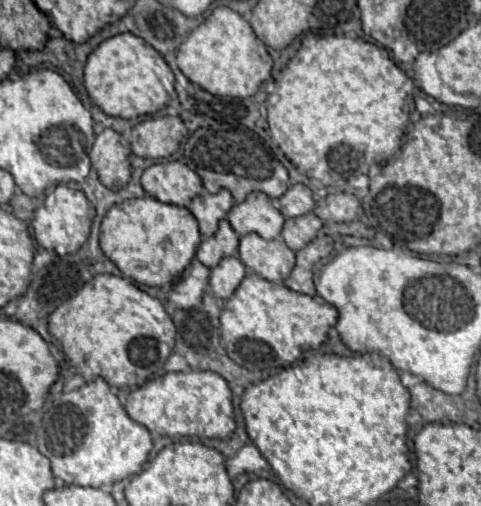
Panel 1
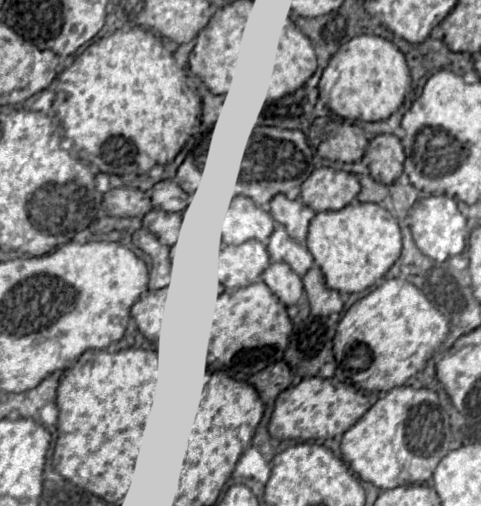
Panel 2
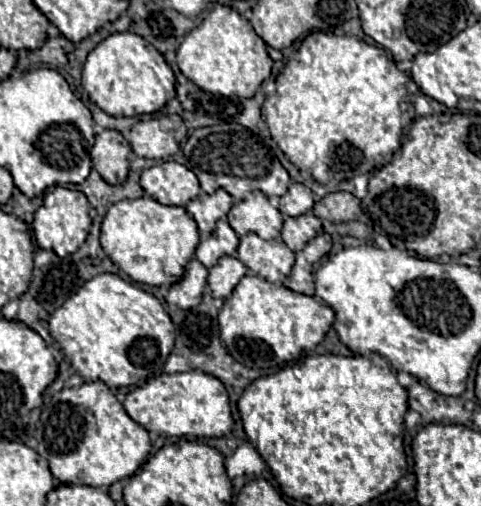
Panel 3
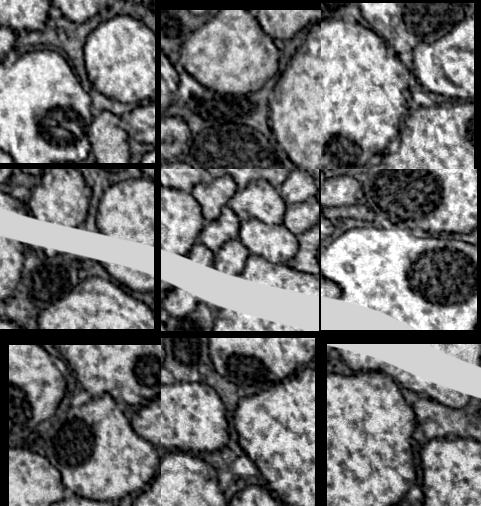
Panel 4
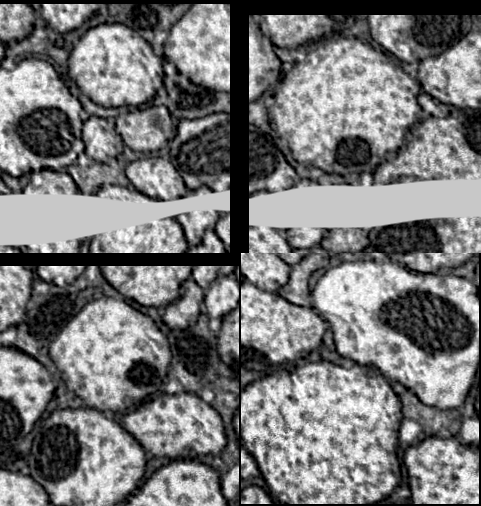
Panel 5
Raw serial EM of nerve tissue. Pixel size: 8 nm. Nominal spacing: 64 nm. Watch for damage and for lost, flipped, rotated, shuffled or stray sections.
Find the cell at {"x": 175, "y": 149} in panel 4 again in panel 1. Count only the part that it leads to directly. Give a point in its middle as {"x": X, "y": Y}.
{"x": 160, "y": 137}

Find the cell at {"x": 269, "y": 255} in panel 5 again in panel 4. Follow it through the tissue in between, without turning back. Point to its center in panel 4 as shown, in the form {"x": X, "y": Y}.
{"x": 274, "y": 242}

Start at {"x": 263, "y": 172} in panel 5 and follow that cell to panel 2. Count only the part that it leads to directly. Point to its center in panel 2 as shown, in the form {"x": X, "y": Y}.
{"x": 268, "y": 160}

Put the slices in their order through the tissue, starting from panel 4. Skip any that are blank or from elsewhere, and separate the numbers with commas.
4, 1, 3, 2, 5

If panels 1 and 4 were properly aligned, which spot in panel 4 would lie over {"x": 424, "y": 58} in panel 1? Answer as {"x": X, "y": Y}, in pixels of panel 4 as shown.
{"x": 421, "y": 49}

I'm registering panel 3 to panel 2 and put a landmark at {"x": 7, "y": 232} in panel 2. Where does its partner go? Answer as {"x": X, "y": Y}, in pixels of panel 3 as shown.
{"x": 455, "y": 237}

